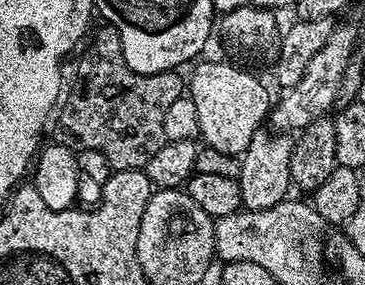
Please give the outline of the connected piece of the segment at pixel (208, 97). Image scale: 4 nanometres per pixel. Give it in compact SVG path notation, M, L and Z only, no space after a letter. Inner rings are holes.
M206 61L203 65L193 66L194 74L188 77L188 96L192 103L196 103L196 112L200 119L200 137L209 148L216 151L224 151L228 155L241 155L245 153L248 143L263 128L262 120L267 120L272 108L270 93L250 73L237 69L234 65L221 65L218 61Z

